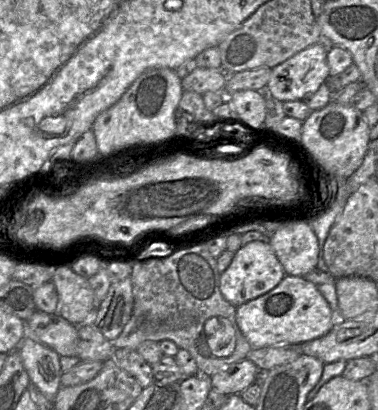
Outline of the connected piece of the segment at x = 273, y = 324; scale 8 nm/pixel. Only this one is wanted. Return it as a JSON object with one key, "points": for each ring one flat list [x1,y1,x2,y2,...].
{"points":[[290,275,268,293,238,306,236,322,252,348,302,344,326,335,334,326,332,310,317,285]]}

